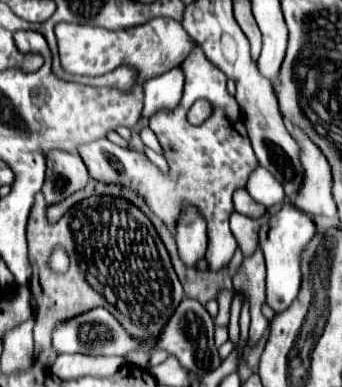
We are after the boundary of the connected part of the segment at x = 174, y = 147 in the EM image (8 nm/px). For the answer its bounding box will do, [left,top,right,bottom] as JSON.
[79,47,257,271]

